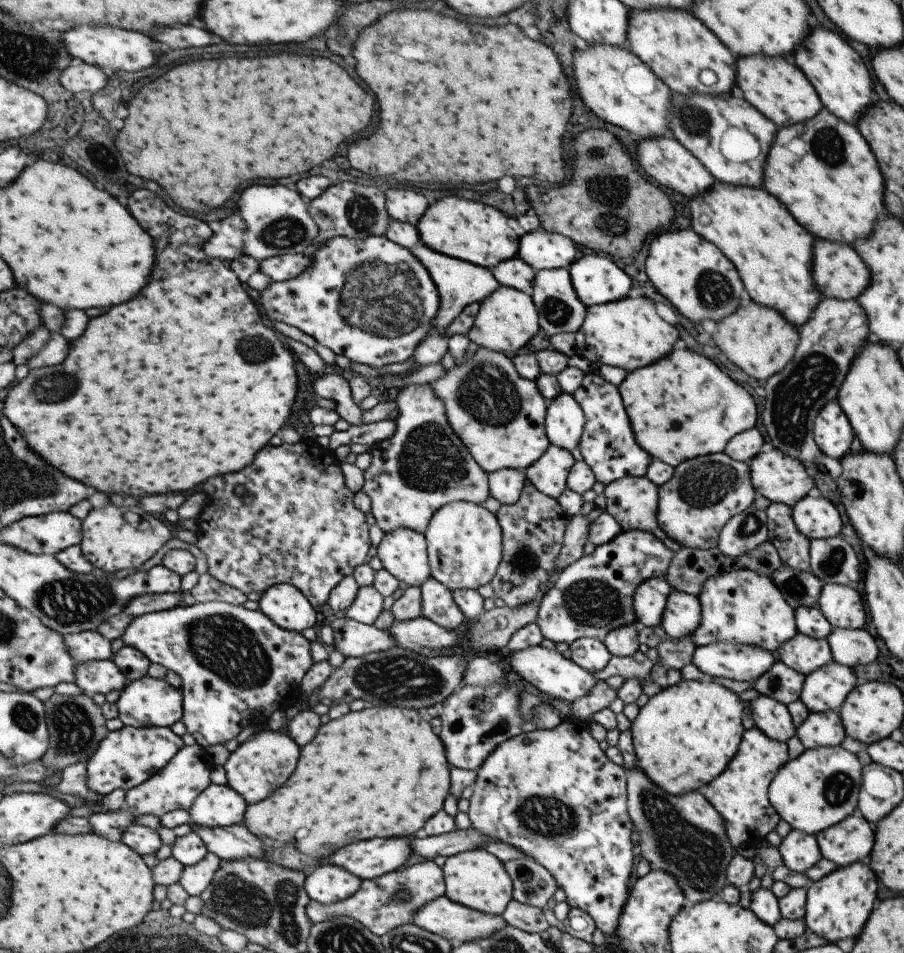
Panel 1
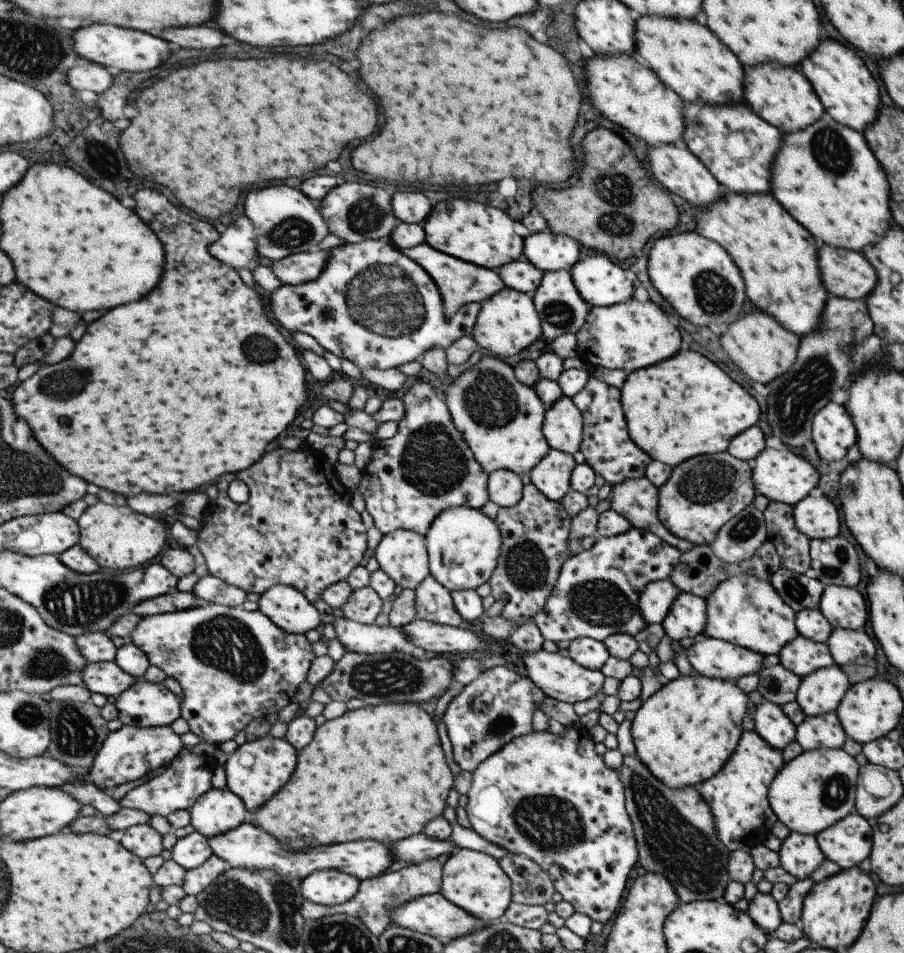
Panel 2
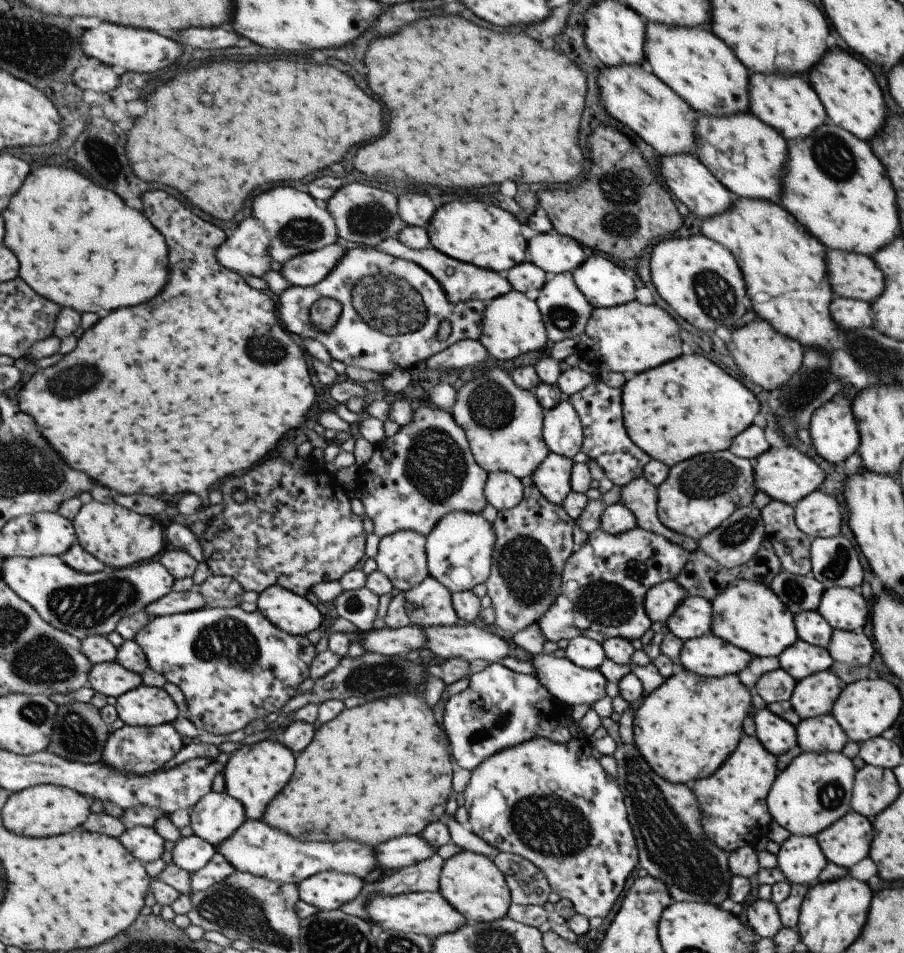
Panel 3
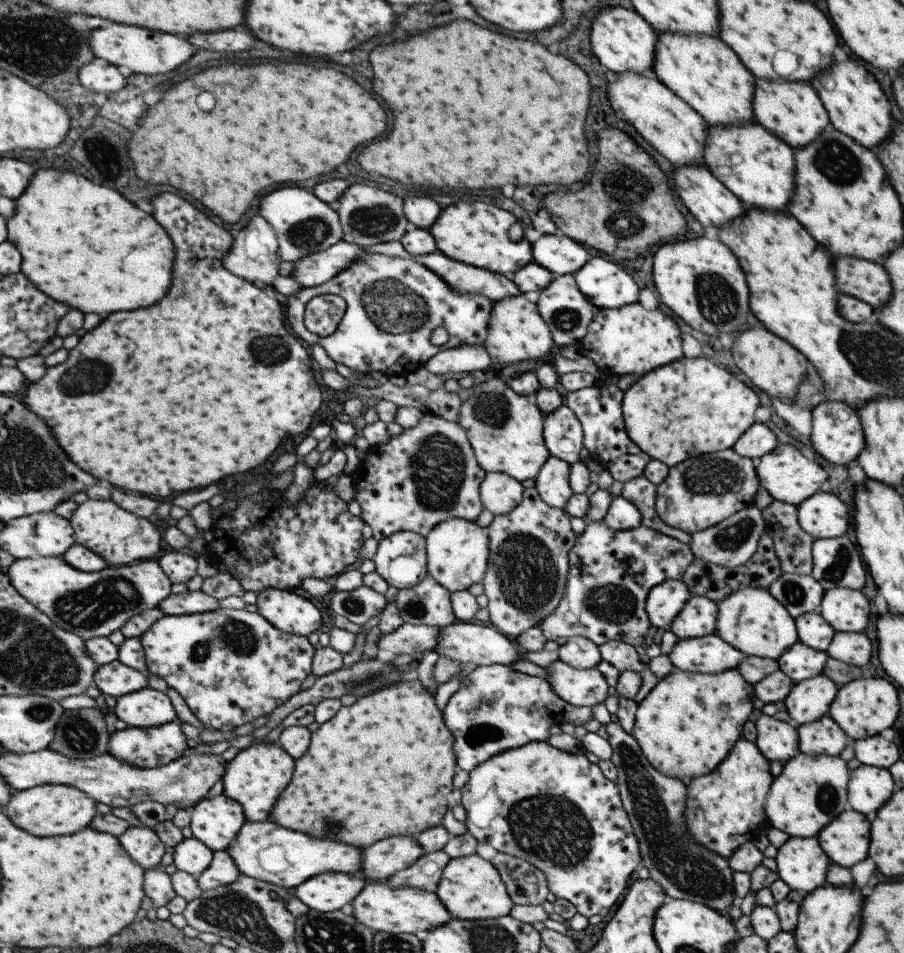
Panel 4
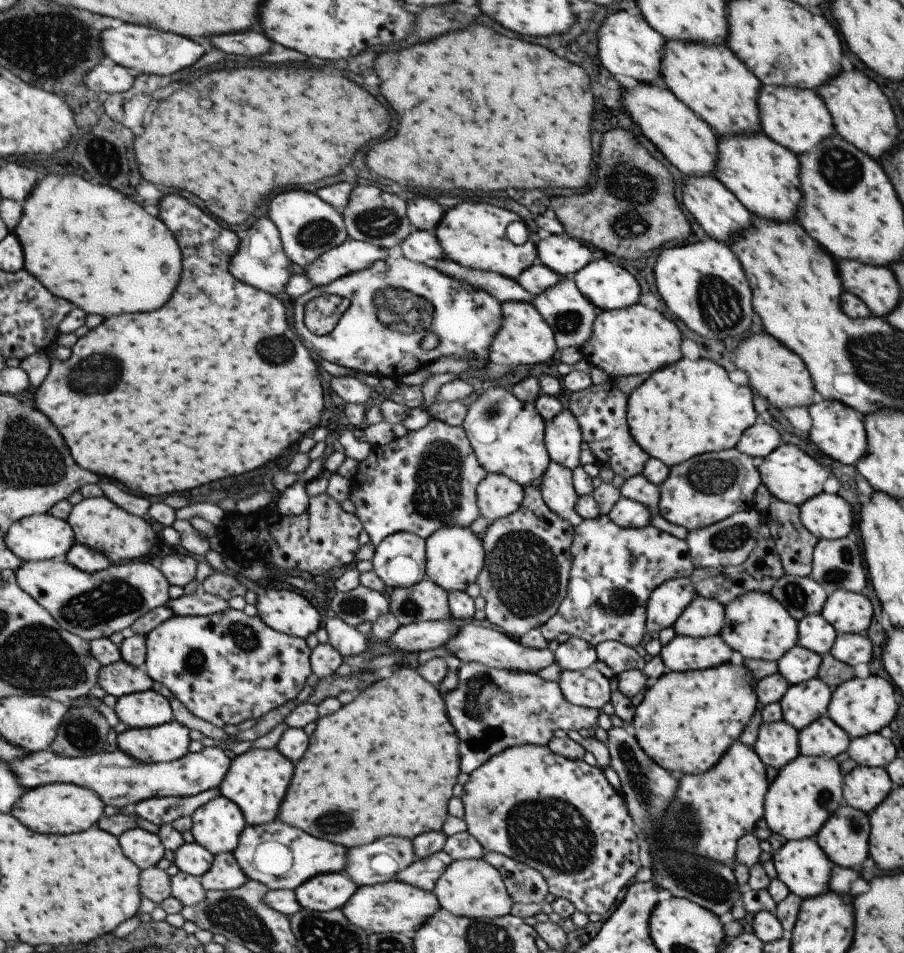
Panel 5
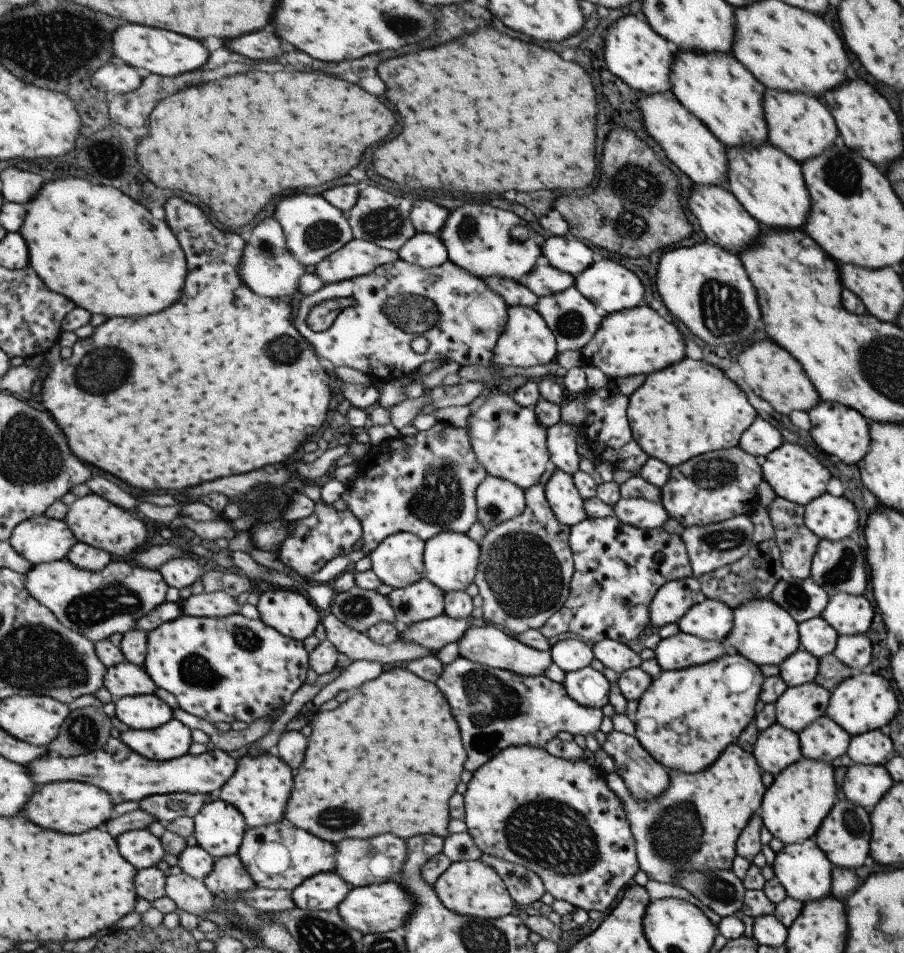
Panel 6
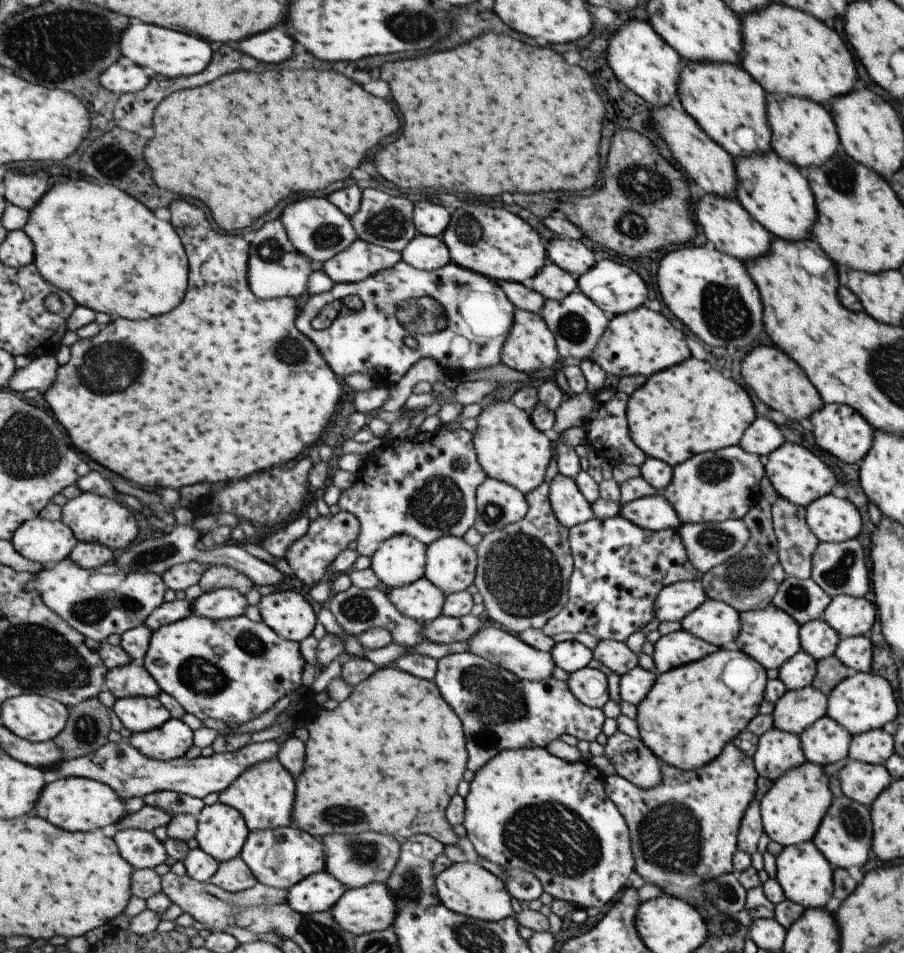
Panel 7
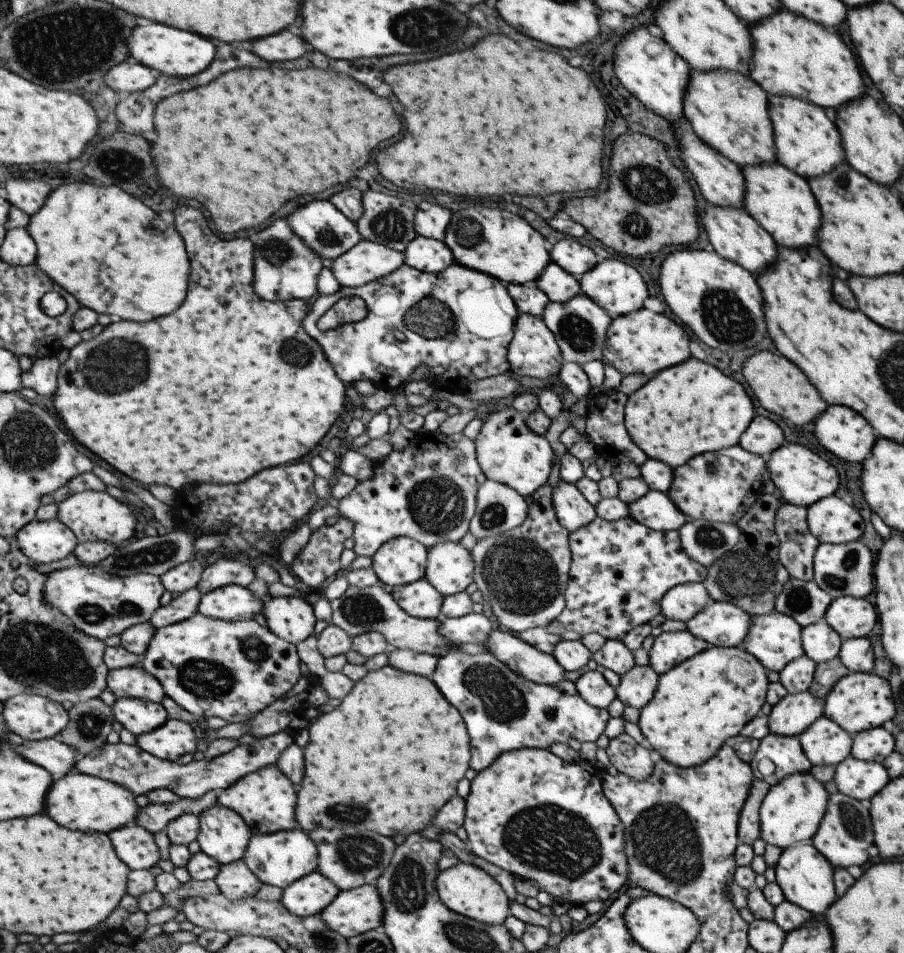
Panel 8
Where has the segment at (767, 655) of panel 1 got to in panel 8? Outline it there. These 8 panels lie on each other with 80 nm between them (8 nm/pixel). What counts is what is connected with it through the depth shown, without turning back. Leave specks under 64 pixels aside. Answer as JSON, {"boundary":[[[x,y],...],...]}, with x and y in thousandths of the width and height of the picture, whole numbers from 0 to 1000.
{"boundary":[[[732,663],[723,669],[717,683],[717,699],[732,708],[757,693],[787,680],[783,674],[769,669],[763,663]]]}

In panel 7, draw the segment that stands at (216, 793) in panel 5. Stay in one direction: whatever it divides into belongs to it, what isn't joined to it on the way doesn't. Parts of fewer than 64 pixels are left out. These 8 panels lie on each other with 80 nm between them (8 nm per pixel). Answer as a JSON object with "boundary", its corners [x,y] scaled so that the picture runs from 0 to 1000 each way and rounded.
{"boundary":[[[195,830],[171,831],[160,836],[159,842],[164,846],[171,846],[171,848],[178,848],[183,852],[189,852],[191,857],[198,854],[215,855],[218,851],[225,851],[229,846],[225,838],[220,839]]]}

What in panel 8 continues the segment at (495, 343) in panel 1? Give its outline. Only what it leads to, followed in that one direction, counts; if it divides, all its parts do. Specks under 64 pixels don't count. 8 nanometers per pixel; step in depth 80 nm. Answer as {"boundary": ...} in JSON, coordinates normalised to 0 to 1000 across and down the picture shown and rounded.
{"boundary":[[[573,328],[570,335],[567,350],[560,365],[560,377],[567,392],[598,397],[598,399],[615,396],[623,382],[613,353],[605,346],[601,337],[581,328]]]}

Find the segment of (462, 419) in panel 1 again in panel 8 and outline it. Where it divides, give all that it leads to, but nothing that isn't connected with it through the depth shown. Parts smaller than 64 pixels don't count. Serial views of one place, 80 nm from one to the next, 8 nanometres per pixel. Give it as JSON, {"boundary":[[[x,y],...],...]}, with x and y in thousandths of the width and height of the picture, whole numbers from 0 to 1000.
{"boundary":[[[556,426],[538,434],[524,460],[527,484],[539,503],[561,509],[577,522],[590,518],[604,507],[610,493],[612,471],[602,458],[583,449],[581,440],[567,427]]]}

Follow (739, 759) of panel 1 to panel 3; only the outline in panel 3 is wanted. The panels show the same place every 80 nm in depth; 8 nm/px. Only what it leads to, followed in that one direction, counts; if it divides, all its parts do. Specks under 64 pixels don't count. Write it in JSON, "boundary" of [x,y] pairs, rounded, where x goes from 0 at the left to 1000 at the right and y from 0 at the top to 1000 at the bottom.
{"boundary":[[[821,770],[813,787],[789,812],[775,818],[769,817],[762,824],[777,852],[774,864],[781,878],[802,896],[824,887],[833,889],[848,875],[854,858],[848,850],[847,835],[862,810],[857,800],[858,793],[848,789],[835,771]]]}

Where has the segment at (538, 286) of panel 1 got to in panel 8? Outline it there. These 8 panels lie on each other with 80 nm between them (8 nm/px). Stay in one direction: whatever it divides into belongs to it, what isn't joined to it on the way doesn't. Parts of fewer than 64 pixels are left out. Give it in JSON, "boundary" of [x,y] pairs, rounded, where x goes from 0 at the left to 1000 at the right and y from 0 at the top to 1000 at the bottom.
{"boundary":[[[645,307],[632,312],[627,317],[606,316],[597,335],[613,353],[623,381],[636,381],[643,384],[652,379],[664,378],[667,357],[676,334],[669,325]]]}

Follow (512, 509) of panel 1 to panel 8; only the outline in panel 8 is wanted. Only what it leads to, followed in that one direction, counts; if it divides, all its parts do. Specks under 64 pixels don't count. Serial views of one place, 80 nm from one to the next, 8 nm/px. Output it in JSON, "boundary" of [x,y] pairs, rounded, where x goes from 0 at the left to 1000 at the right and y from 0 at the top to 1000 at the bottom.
{"boundary":[[[603,507],[590,518],[580,522],[584,531],[583,541],[574,552],[529,567],[520,577],[524,590],[522,611],[525,611],[533,627],[539,630],[541,640],[548,646],[550,655],[570,665],[592,658],[604,658],[616,648],[624,637],[623,620],[628,608],[632,584],[628,558],[616,548],[610,529],[610,513],[607,508]]]}

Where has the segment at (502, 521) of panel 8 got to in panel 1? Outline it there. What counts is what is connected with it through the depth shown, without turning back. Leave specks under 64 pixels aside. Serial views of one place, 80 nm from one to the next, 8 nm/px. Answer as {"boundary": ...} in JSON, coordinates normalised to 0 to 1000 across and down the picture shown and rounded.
{"boundary":[[[554,492],[540,497],[540,515],[542,520],[553,529],[567,529],[581,508],[579,494],[574,492]]]}

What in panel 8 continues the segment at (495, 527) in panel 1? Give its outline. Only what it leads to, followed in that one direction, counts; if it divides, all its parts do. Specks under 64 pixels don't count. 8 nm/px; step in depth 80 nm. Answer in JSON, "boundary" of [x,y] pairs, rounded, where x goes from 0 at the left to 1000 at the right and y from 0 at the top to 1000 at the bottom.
{"boundary":[[[486,569],[475,574],[471,582],[469,608],[488,625],[513,620],[521,613],[524,590],[508,569]]]}

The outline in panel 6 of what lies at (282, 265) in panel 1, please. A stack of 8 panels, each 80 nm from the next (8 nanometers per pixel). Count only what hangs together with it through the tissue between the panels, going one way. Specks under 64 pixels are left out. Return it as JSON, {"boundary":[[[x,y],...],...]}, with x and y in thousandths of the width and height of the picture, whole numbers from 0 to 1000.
{"boundary":[[[388,250],[368,268],[348,279],[351,286],[360,298],[384,294],[407,286],[416,279],[431,276],[440,271],[440,265],[418,259],[412,254]]]}

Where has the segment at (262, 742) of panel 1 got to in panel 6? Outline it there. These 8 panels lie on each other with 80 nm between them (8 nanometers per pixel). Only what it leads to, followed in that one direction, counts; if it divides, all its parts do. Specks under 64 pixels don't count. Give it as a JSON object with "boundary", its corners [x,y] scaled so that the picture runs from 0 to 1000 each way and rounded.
{"boundary":[[[303,787],[281,794],[272,791],[263,796],[261,811],[242,829],[241,836],[270,853],[275,869],[311,864],[316,858],[316,848],[325,831],[325,811],[322,803]]]}

